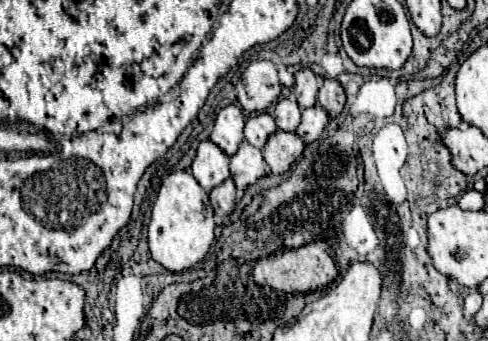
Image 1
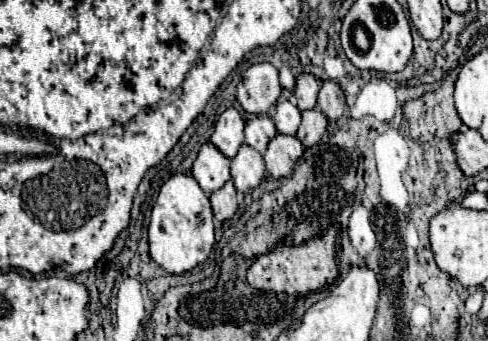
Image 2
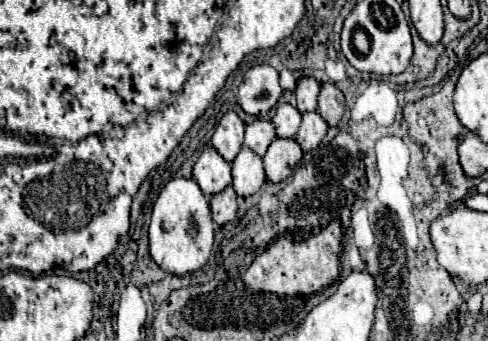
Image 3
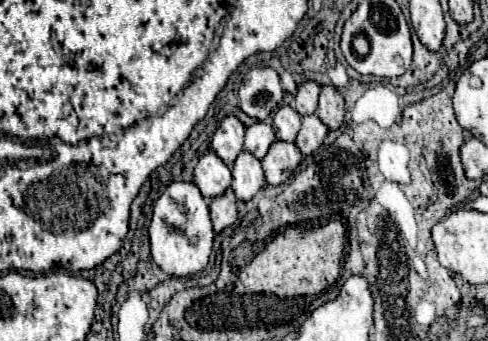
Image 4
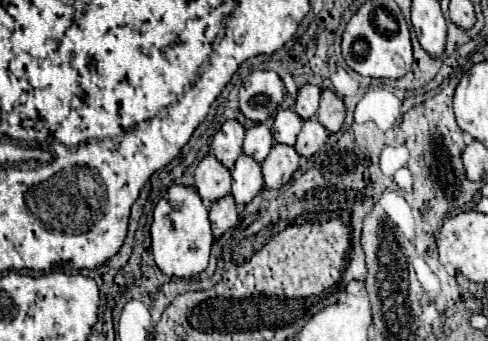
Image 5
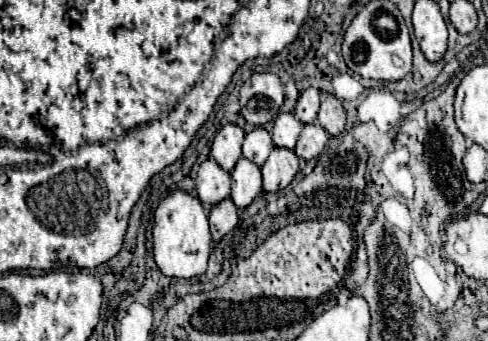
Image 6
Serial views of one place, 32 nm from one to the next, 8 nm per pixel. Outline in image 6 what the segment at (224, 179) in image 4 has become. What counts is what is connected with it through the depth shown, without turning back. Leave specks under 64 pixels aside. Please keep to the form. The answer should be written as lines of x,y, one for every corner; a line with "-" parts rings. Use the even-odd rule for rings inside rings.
206,158
196,174
196,192
204,206
214,206
230,196
230,174
214,158

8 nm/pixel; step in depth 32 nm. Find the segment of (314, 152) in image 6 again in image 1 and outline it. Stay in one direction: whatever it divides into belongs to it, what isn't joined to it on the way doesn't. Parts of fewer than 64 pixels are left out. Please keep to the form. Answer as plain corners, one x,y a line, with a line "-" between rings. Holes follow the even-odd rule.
314,104
314,106
310,106
310,108
304,108
302,110
302,120
300,120
300,126
296,128
296,134
308,144
308,142
314,142
320,134
322,134
322,130
324,130
324,126
328,124
328,112
320,106
320,104

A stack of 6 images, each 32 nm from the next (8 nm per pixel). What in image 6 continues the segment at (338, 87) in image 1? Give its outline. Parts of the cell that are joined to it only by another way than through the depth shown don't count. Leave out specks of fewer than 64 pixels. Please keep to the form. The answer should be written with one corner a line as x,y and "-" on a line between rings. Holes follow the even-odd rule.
324,92
322,100
320,100
320,112
318,112
318,124
330,134
330,136
338,136
344,130
346,124
346,112
342,102
334,96

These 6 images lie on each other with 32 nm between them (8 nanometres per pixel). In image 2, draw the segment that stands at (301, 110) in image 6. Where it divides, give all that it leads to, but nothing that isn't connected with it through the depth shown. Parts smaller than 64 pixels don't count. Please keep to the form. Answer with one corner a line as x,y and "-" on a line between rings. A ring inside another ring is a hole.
300,72
296,76
296,88
294,88
294,96
298,100
298,108
300,110
314,108
318,90
320,90
318,78
314,74
310,74
310,72

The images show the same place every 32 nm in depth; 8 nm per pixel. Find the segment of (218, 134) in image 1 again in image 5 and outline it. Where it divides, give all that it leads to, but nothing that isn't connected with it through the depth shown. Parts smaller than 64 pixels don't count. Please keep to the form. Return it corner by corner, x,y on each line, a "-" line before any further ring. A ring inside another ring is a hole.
226,120
222,128
214,134
212,140
212,154
226,166
232,168
236,158
242,154
242,140
244,140
244,128
238,120

